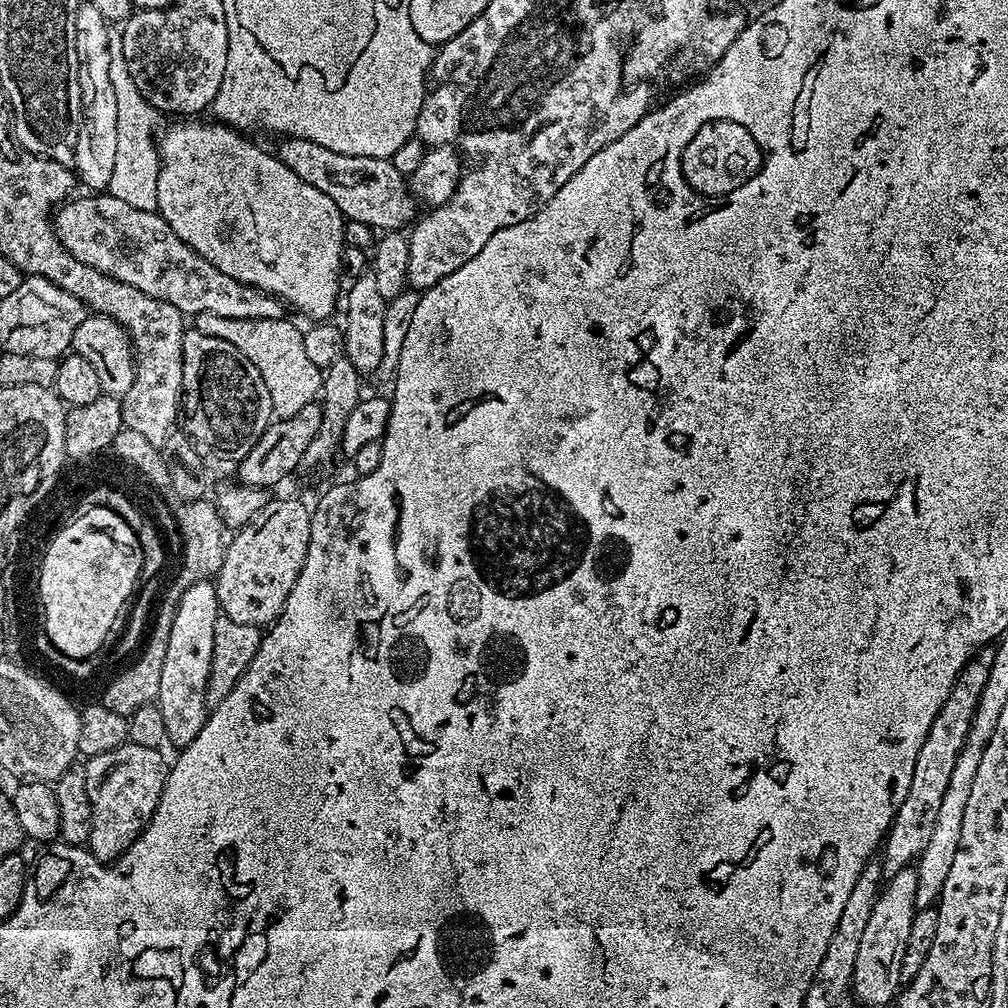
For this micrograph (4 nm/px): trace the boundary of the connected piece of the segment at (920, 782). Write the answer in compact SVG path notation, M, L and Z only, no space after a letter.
M985 646L966 662L946 702L942 702L938 718L934 718L930 726L930 734L926 734L926 742L922 742L922 750L918 750L918 758L914 762L914 778L910 778L910 791L906 794L902 806L898 806L898 814L893 818L884 838L882 868L885 873L901 872L903 868L919 860L922 850L926 850L926 842L930 842L930 834L934 831L934 822L938 818L942 798L946 795L946 786L950 786L954 762L958 762L958 754L966 742L966 734L970 734L970 726L978 710L978 698L982 698L986 678L990 678L990 666L994 666L995 653L995 647Z

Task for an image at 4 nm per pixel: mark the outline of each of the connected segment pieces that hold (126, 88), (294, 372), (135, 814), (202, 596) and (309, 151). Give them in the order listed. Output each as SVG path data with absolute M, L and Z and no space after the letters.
M113 71L112 85L118 98L118 151L114 158L114 174L110 174L110 182L106 189L107 195L122 198L122 202L130 202L130 206L138 206L138 210L155 212L160 149L154 136L152 140L154 110L148 105L138 86L134 86L128 72Z
M200 312L194 317L195 331L210 334L210 338L222 338L237 348L258 370L266 390L270 394L273 417L288 419L298 413L306 403L315 401L320 395L322 370L310 362L306 355L306 342L301 325L291 324L285 318L222 318L222 314Z
M127 743L83 761L86 793L92 811L86 847L100 861L119 860L120 855L140 837L150 822L162 798L170 767L162 753L160 748Z
M199 580L179 593L180 600L175 601L176 613L170 626L170 642L166 642L166 658L162 665L162 683L158 685L158 694L154 703L162 710L162 719L166 725L167 743L173 744L176 750L185 748L194 738L198 738L198 730L208 721L210 705L204 696L208 689L210 662L214 650L214 622L221 615L220 603L216 597L216 585L212 580Z
M297 136L281 139L279 143L280 161L290 166L302 182L310 182L310 186L322 190L326 198L332 199L345 221L366 222L374 230L400 230L413 223L418 201L409 181L394 170L391 159L338 154L326 150L326 146L318 146L318 142Z

